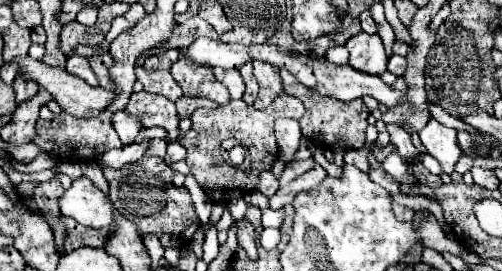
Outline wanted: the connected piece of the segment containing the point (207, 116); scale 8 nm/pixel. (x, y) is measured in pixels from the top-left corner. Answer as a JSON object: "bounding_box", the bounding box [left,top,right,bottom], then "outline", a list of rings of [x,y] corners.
{"bounding_box":[182,91,304,193],"outline":[[[282,91],[282,105],[278,105],[280,101],[272,103],[268,109],[258,111],[252,105],[244,103],[242,99],[238,101],[230,101],[228,105],[220,105],[218,109],[199,108],[191,115],[192,127],[184,139],[182,145],[186,147],[186,163],[190,167],[190,171],[194,173],[194,177],[198,179],[200,187],[206,193],[212,193],[214,189],[230,189],[232,187],[232,171],[226,165],[226,161],[222,159],[220,153],[220,143],[224,139],[240,139],[242,143],[248,143],[250,153],[260,153],[260,163],[254,167],[252,171],[252,185],[254,185],[254,175],[258,175],[264,169],[270,169],[270,165],[278,159],[278,143],[274,137],[274,121],[282,115],[282,117],[302,117],[304,115],[304,105],[292,97],[286,95],[286,91]]]}

